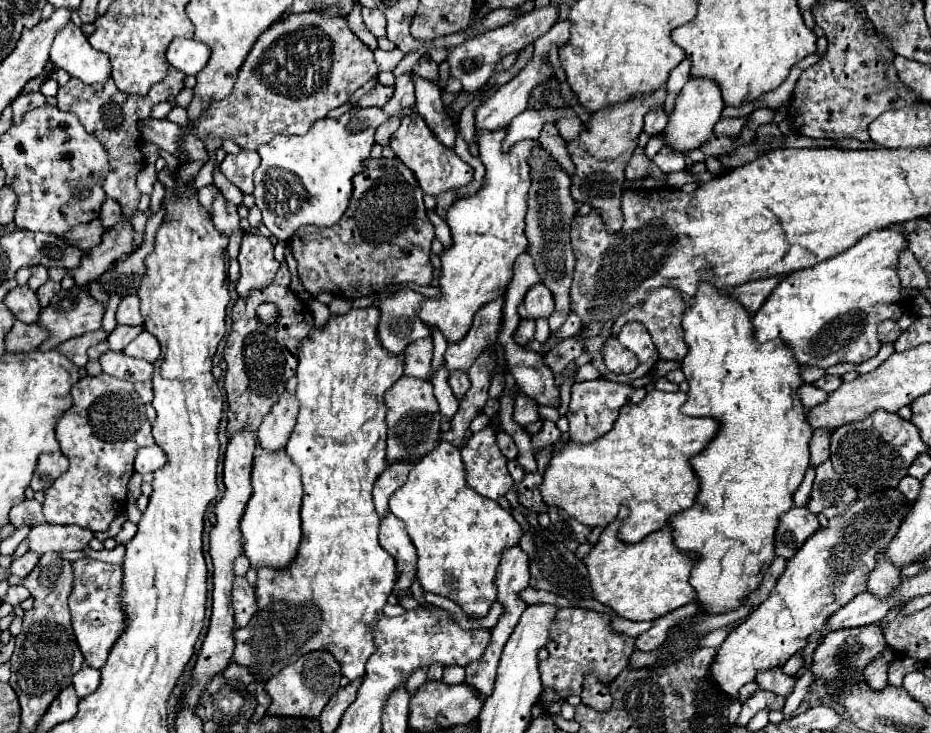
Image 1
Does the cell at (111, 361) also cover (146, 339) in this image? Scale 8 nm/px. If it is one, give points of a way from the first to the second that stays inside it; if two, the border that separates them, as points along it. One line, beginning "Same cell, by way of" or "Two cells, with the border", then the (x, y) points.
Two cells, with the border (123, 352), (127, 354), (127, 356), (132, 356), (133, 358), (142, 358), (143, 360), (147, 360), (147, 362), (150, 362), (152, 365), (154, 365)

